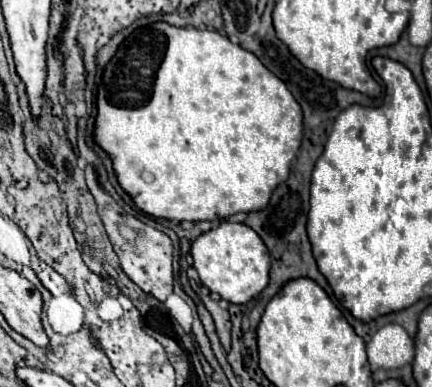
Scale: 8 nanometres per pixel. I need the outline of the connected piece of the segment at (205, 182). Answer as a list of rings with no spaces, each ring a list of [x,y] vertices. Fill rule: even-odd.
[[[154,22],[150,26],[138,28],[130,38],[122,42],[110,64],[104,68],[102,84],[98,88],[96,98],[96,126],[94,136],[96,142],[112,156],[114,172],[120,182],[120,186],[132,196],[134,204],[144,210],[146,214],[152,214],[156,218],[166,220],[222,220],[238,212],[252,212],[252,210],[264,210],[268,206],[268,200],[278,184],[282,184],[290,174],[290,164],[298,154],[300,142],[302,142],[302,108],[294,100],[292,92],[286,88],[286,84],[276,78],[262,62],[248,50],[244,50],[238,44],[232,44],[224,34],[216,30],[198,30],[198,28],[176,28],[166,22]]]

